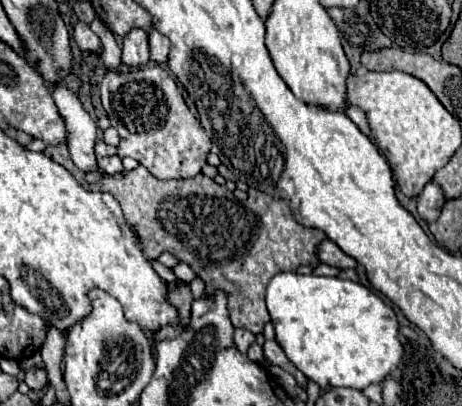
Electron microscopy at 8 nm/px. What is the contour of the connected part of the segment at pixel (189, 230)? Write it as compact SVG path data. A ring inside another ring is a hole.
M64 142L46 146L44 154L70 170L84 188L114 194L120 200L126 222L136 228L148 258L158 258L168 250L180 262L190 264L196 276L206 280L208 290L224 290L228 294L230 320L236 328L258 334L270 322L264 292L274 274L296 270L298 266L316 268L320 264L316 248L326 234L298 224L290 212L290 200L278 200L250 188L248 200L242 204L226 186L218 186L204 174L190 180L158 180L144 166L124 172L124 178L102 176L100 182L90 184L84 172L70 160Z

